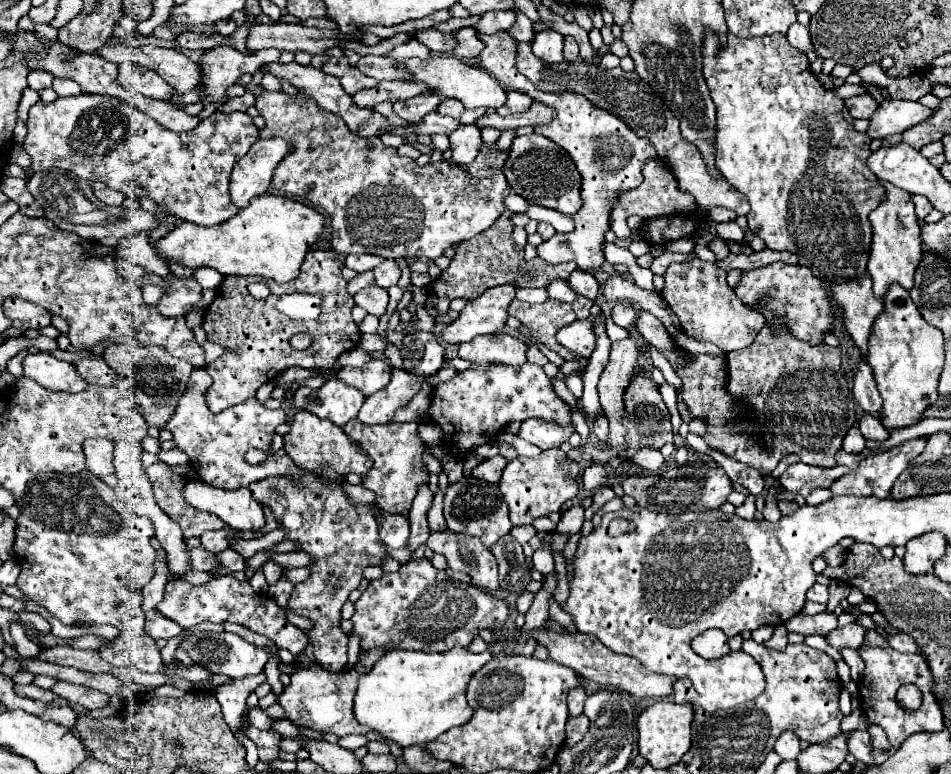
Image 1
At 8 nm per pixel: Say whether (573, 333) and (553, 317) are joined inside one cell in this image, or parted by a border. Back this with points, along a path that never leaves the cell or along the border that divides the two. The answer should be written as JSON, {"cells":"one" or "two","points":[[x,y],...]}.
{"cells":"two","points":[[577,319],[575,322],[564,326],[557,333],[557,339],[562,346],[576,353],[578,357]]}

